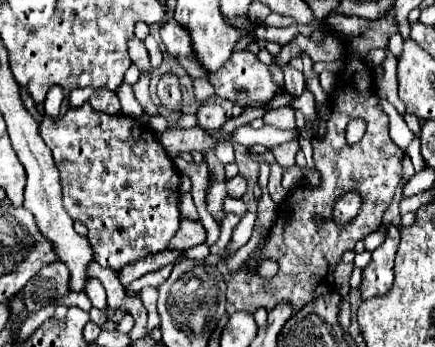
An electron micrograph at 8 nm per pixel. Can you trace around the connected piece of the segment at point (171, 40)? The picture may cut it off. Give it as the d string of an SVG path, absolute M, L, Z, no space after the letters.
M176 20L164 22L162 28L160 28L160 36L162 36L166 50L174 58L190 56L190 36L186 36L186 30Z

